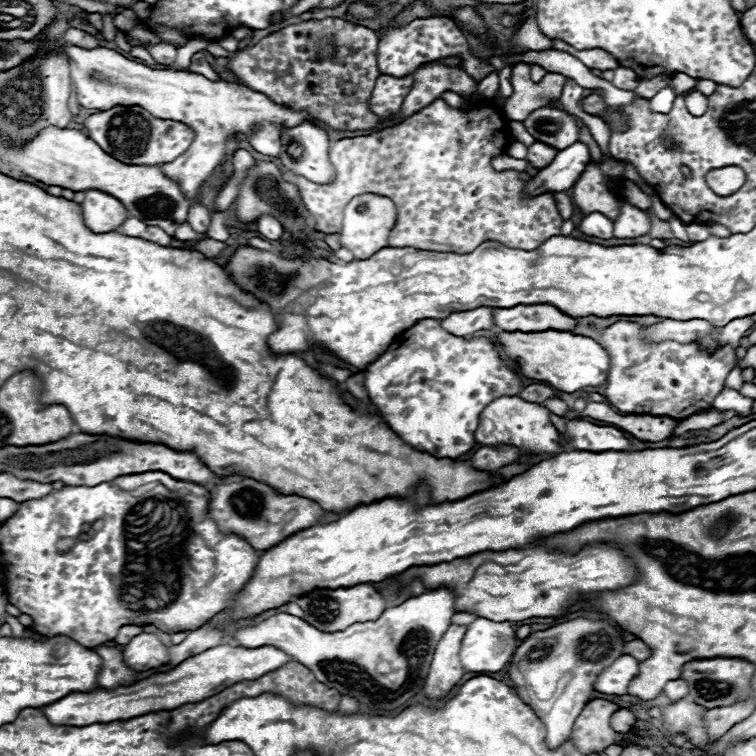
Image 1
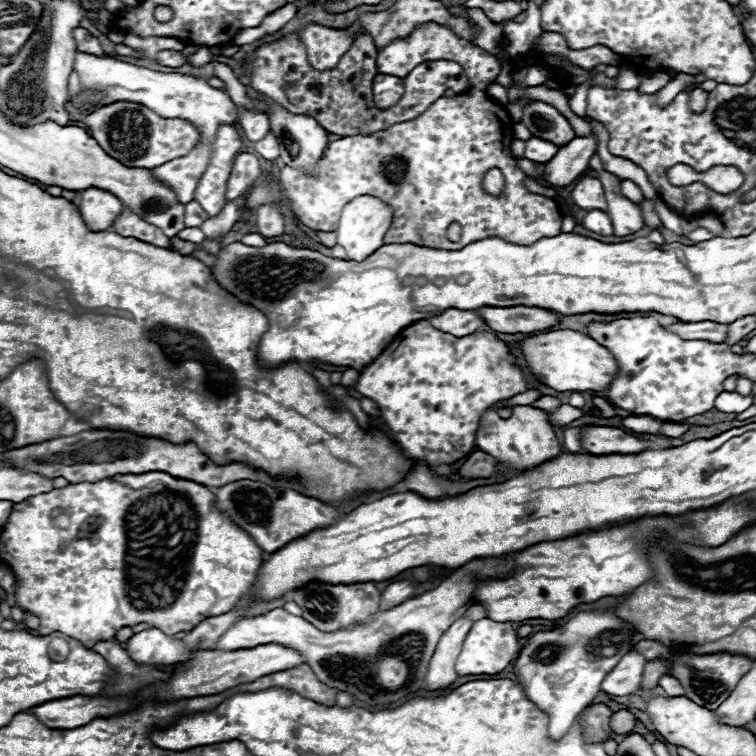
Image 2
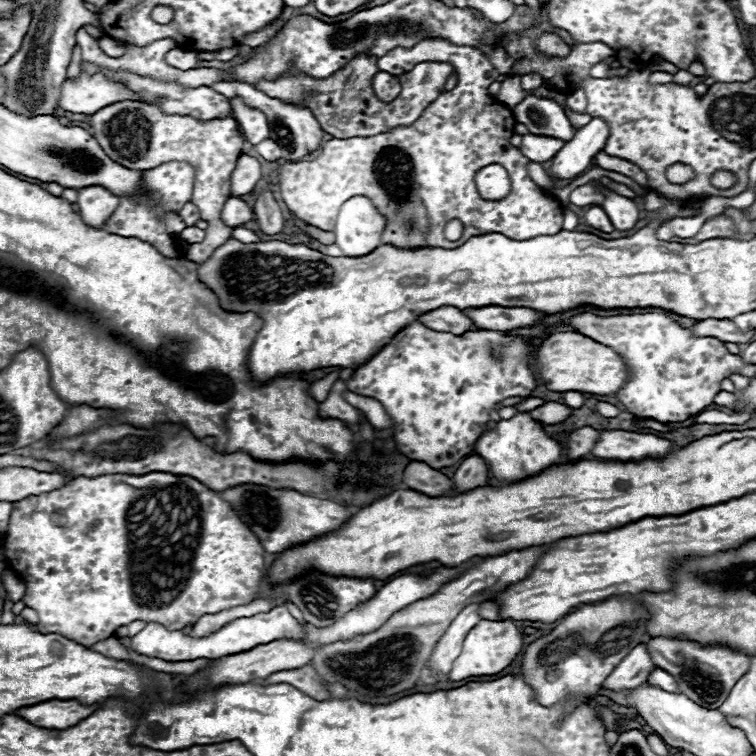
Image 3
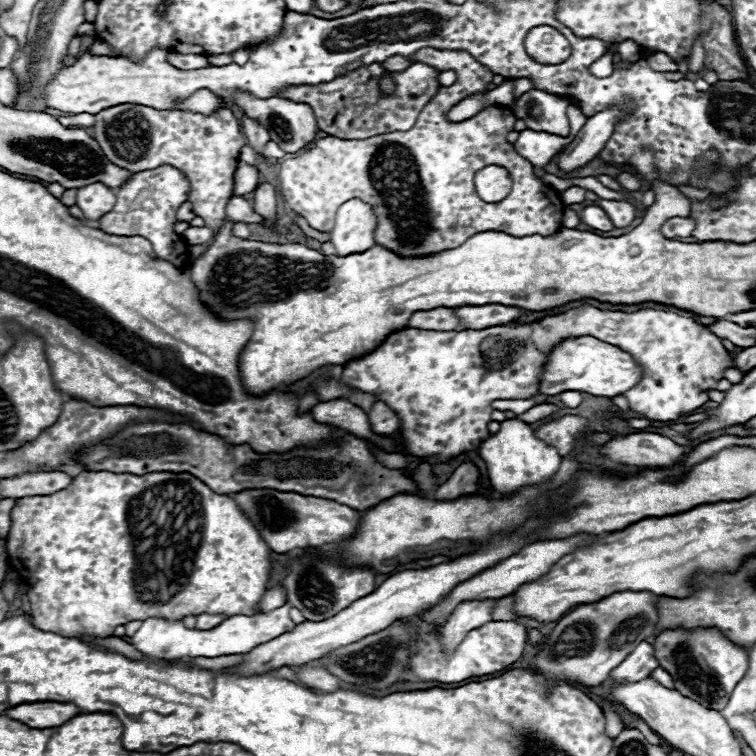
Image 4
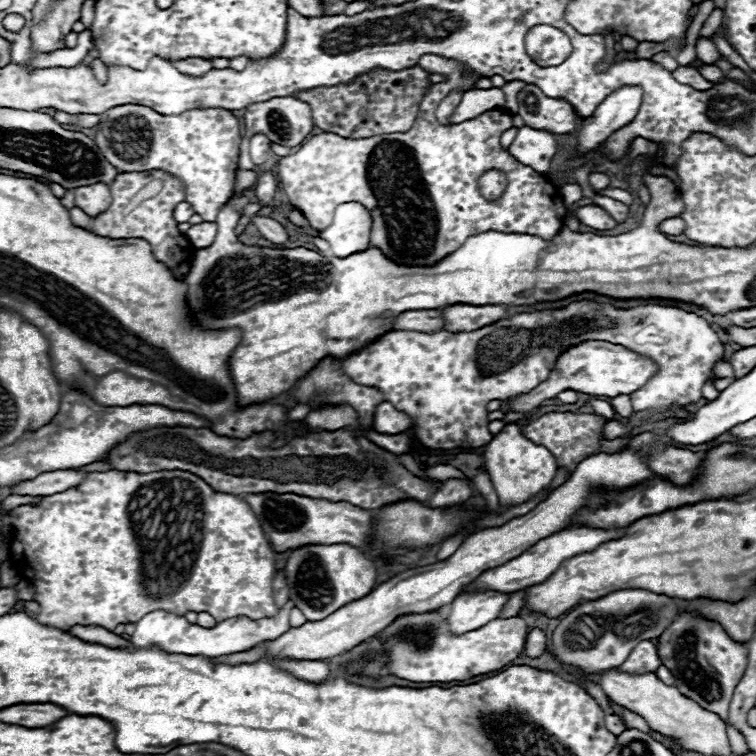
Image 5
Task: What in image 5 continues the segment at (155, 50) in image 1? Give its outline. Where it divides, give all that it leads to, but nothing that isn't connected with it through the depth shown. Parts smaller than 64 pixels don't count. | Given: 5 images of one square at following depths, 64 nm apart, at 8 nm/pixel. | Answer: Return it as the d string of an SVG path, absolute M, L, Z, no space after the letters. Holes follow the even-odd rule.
M186 58L186 60L178 60L174 64L182 74L192 74L192 76L200 76L200 74L206 74L208 70L212 70L212 62L204 60L204 58Z

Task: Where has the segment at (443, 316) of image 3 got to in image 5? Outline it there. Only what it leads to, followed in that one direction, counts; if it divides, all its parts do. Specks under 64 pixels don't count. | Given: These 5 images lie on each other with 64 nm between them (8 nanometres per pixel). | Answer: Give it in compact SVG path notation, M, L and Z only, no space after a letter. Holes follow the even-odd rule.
M410 310L396 318L392 330L432 332L442 328L442 310Z

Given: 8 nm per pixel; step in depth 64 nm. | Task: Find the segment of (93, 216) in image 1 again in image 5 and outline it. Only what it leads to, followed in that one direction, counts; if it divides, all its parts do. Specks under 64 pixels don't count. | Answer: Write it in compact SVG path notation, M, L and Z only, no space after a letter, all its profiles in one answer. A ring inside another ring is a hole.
M96 182L90 186L74 188L74 200L76 200L76 206L82 208L88 216L96 216L110 206L112 196L104 182Z

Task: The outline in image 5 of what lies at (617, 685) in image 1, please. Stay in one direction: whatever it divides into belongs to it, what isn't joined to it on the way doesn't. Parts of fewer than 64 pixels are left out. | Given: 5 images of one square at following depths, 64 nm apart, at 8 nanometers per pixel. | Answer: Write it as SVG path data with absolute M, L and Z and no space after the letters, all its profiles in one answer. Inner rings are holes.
M644 640L644 642L636 644L636 648L626 658L626 662L620 666L620 670L642 674L642 672L656 672L660 666L662 666L662 662L660 662L656 644L652 644L652 640Z

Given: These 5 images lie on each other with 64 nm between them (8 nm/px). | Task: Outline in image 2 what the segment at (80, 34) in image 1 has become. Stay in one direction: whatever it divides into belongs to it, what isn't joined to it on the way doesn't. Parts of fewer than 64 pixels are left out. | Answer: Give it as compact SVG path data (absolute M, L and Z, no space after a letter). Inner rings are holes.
M76 28L74 30L74 40L76 40L76 46L80 52L86 52L86 54L104 54L98 38L94 38L88 30L84 28Z

